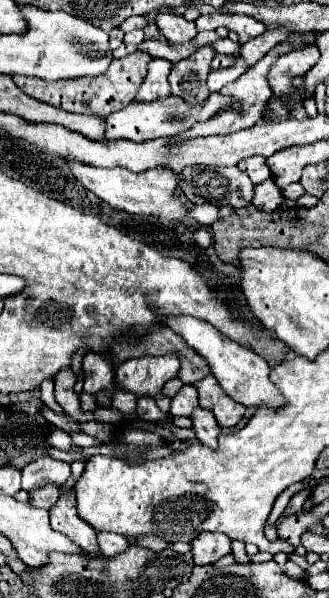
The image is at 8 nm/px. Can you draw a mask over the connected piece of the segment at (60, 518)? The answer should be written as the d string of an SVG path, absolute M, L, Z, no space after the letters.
M74 491L60 493L56 507L50 509L50 525L54 531L66 535L70 541L74 541L78 547L82 547L82 553L86 553L88 557L102 555L98 551L96 531L86 521L82 521L76 513Z

